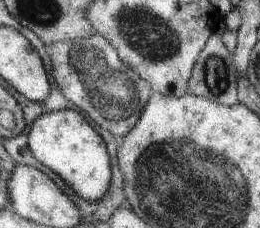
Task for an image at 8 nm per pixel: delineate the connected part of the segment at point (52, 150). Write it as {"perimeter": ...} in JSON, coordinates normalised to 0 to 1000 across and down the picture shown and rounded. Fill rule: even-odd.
{"perimeter":[[[185,478],[115,544],[104,645],[146,715],[223,768],[254,820],[277,825],[273,855],[292,851],[308,873],[362,882],[377,864],[392,873],[415,838],[427,741],[404,614],[327,504],[285,482]]]}

